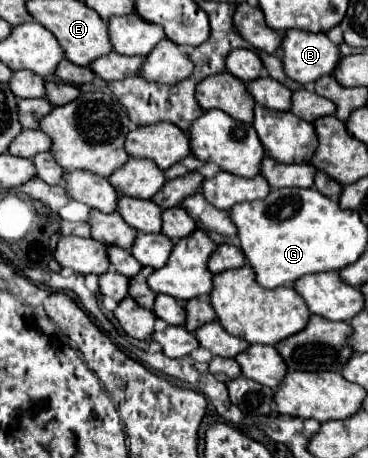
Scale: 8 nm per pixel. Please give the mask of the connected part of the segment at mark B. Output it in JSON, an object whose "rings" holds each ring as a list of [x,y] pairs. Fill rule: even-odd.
{"rings":[[[291,30],[281,40],[281,62],[293,82],[307,84],[333,74],[339,64],[339,50],[325,34]]]}

